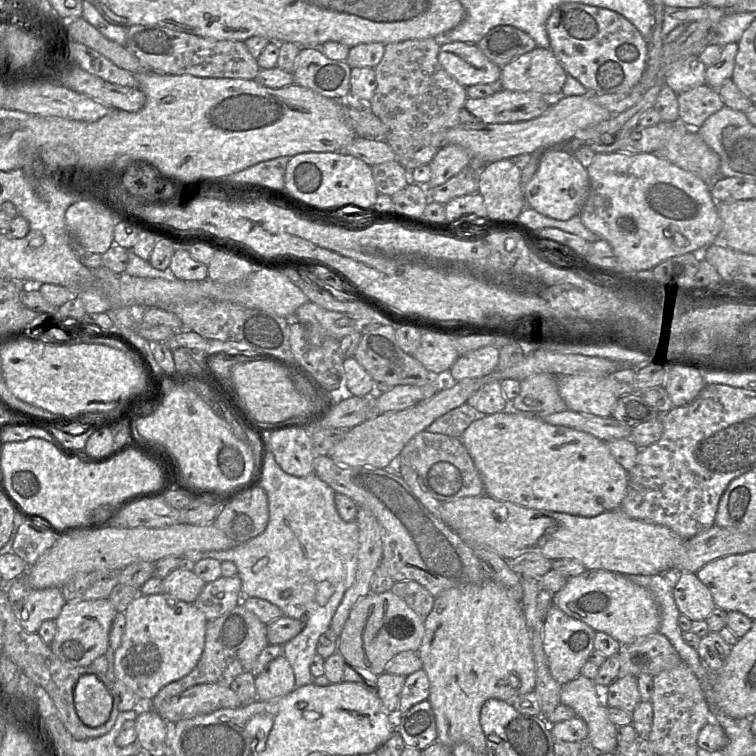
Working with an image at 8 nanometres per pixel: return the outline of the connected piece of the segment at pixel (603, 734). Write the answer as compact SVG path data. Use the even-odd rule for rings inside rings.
M580 674L562 685L560 703L571 707L585 721L587 740L600 754L615 752L618 727L610 720L603 692L593 680Z

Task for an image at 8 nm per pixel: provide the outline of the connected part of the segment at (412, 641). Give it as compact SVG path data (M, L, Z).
M393 591L369 593L350 611L338 637L338 652L346 663L379 676L388 662L404 651L417 652L425 634L424 619Z

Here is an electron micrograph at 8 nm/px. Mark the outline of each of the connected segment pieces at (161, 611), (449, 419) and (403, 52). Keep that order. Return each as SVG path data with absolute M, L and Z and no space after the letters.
M166 593L137 596L124 611L126 624L120 646L114 652L114 674L133 690L142 703L149 703L164 686L189 674L197 665L205 646L205 615L193 604Z
M465 403L439 417L425 431L459 439L472 422L485 416L487 415L477 412Z
M426 38L385 45L380 63L374 68L377 87L368 107L388 128L386 142L396 155L396 161L407 171L429 164L438 152L431 139L438 132L460 124L460 111L467 100L466 88L460 85L440 65L438 55L441 40Z

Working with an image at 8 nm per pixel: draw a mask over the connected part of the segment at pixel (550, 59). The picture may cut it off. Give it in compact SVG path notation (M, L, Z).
M536 47L501 69L498 88L532 92L547 98L562 96L568 73L550 49Z

